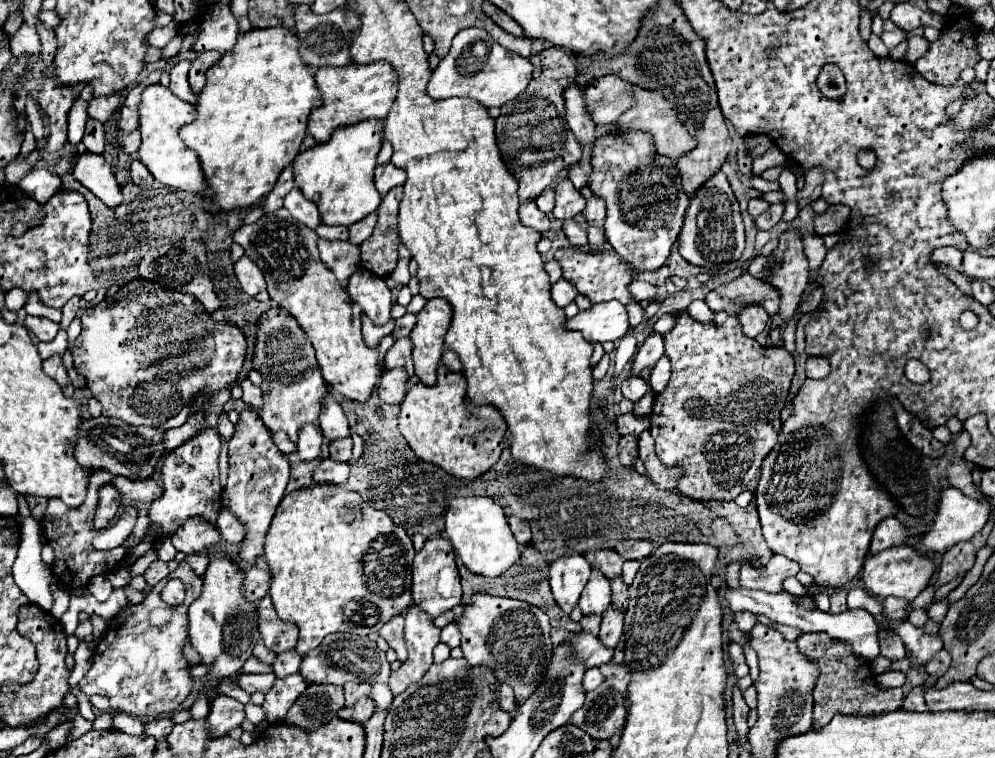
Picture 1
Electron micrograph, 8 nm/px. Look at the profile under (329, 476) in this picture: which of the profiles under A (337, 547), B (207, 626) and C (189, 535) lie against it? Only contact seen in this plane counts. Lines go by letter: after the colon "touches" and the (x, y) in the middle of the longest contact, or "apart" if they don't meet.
A: touches (330, 483)
B: apart
C: apart

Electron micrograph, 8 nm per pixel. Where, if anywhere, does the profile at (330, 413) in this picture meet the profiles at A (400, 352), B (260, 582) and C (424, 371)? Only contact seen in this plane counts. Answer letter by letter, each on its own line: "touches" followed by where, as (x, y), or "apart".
A: apart
B: apart
C: apart

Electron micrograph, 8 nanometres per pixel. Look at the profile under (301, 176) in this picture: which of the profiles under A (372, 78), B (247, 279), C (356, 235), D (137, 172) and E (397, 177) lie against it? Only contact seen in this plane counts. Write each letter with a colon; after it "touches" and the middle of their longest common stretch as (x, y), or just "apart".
A: touches (350, 124)
B: apart
C: touches (360, 219)
D: apart
E: touches (374, 182)

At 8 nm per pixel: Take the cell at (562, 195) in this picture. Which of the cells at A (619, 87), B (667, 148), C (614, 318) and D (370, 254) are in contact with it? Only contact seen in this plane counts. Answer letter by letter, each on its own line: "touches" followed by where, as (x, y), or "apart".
A: apart
B: apart
C: apart
D: apart

